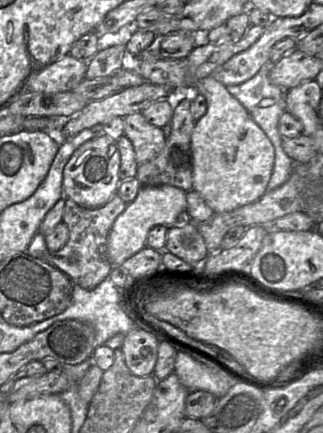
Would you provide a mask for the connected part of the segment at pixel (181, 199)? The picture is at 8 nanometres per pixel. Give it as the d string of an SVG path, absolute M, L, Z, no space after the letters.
M172 185L142 186L137 197L116 218L107 238L106 256L111 268L119 267L125 260L147 246L147 235L156 225L174 226L178 215L187 210L186 192Z

